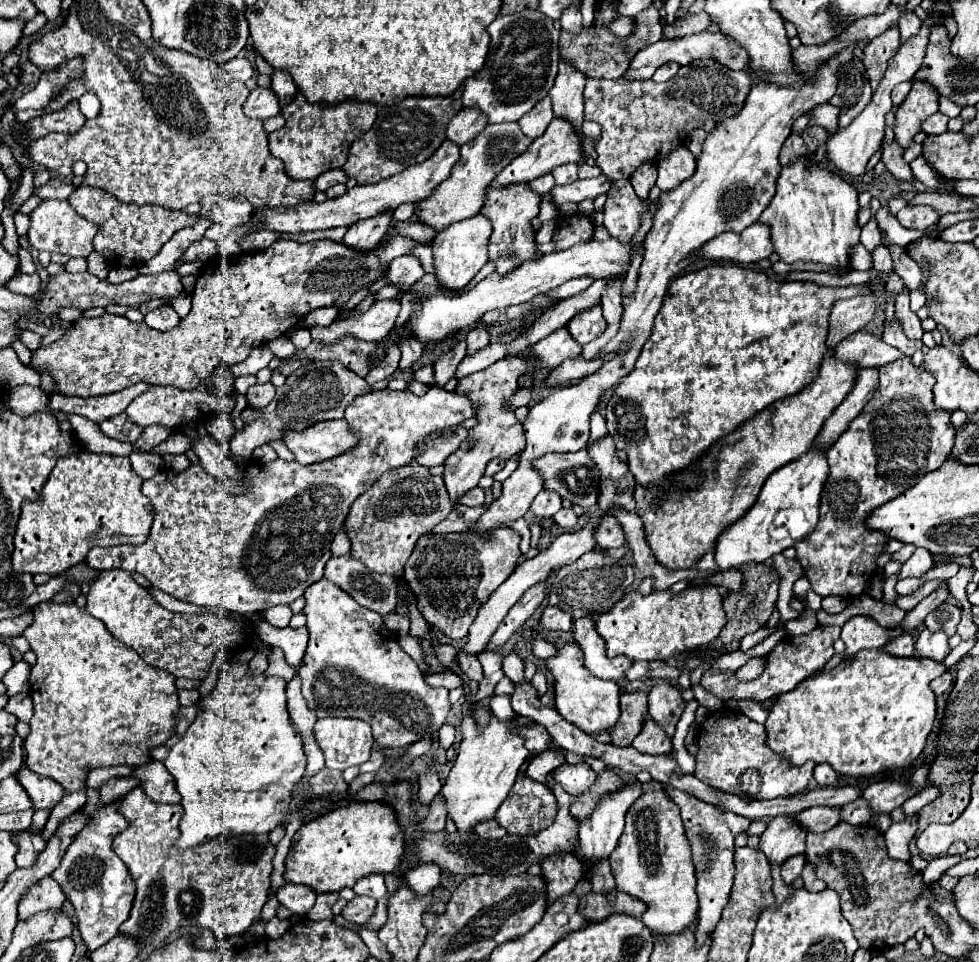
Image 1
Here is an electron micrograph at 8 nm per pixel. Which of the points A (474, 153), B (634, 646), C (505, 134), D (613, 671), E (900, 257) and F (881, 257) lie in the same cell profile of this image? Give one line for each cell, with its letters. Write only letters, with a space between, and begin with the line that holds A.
A C
B
D
E
F

